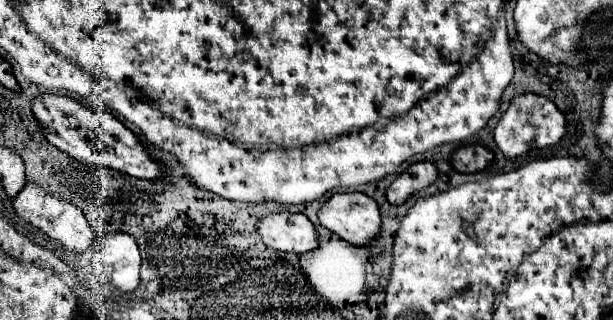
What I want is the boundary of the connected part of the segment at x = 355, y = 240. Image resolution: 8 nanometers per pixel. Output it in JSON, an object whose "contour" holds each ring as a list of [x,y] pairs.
{"contour":[[[361,192],[333,194],[319,210],[319,222],[349,244],[365,246],[379,234],[381,214],[373,198]]]}

